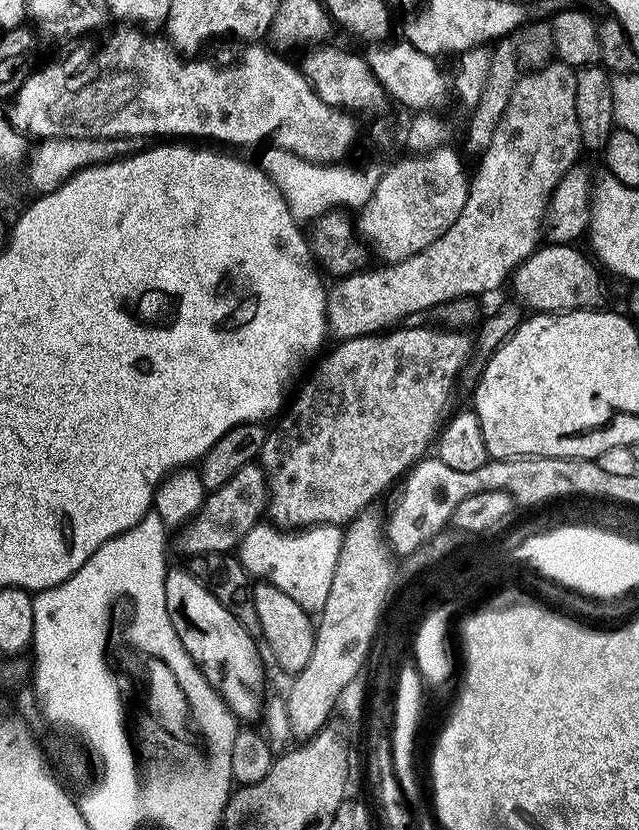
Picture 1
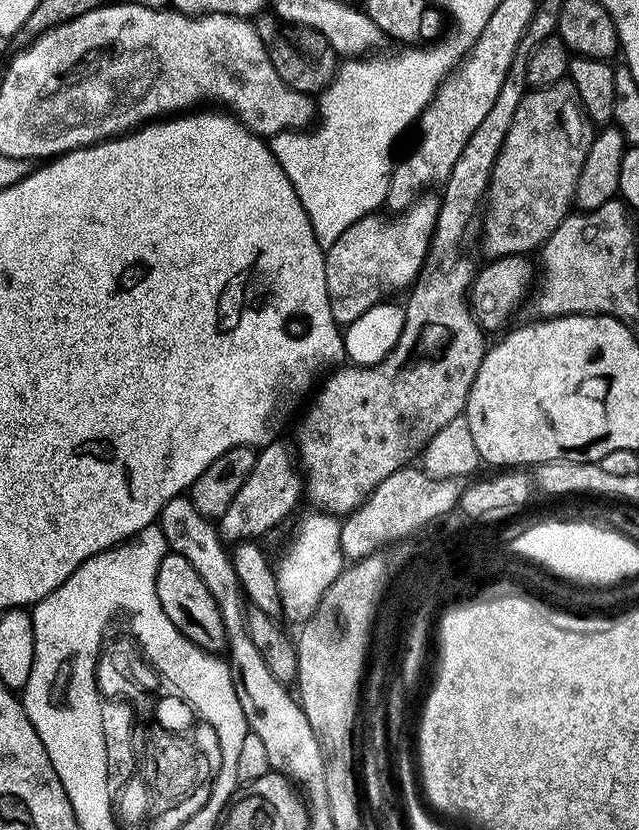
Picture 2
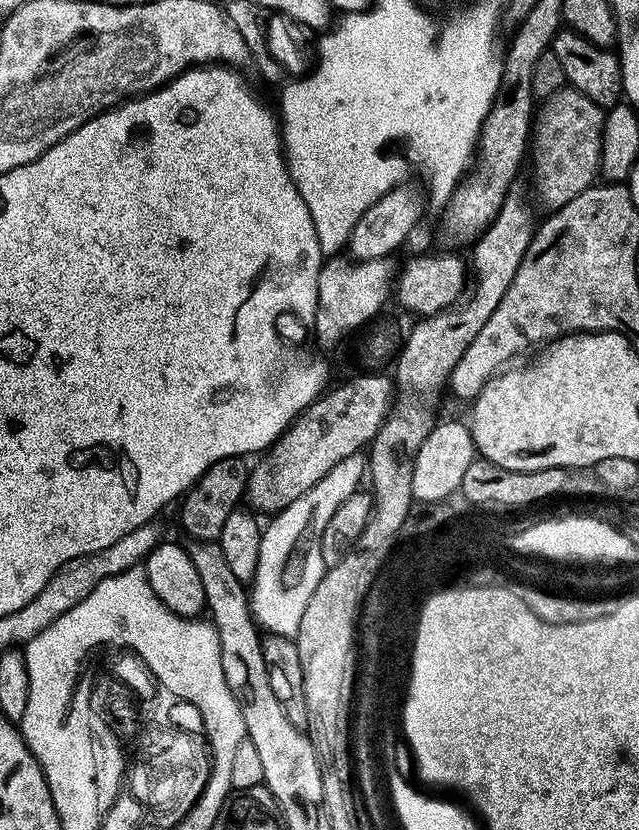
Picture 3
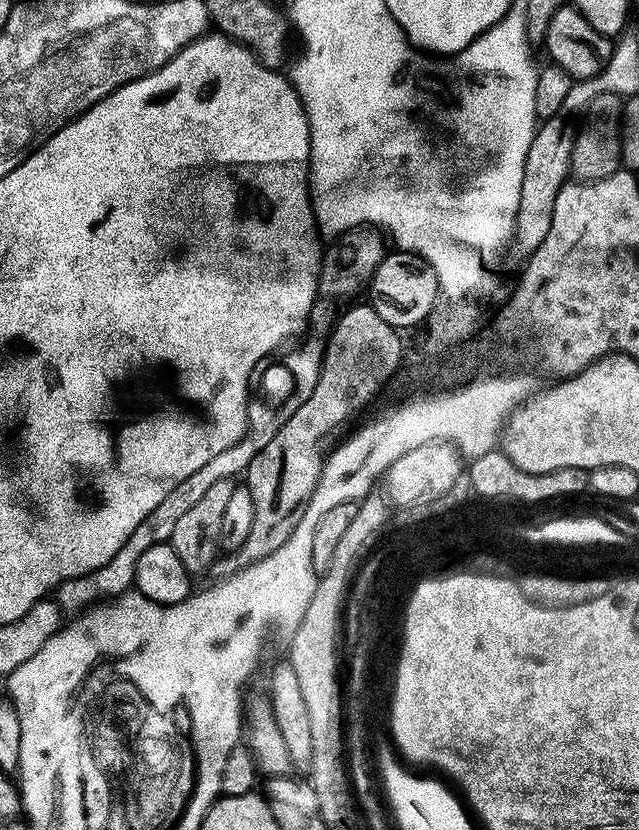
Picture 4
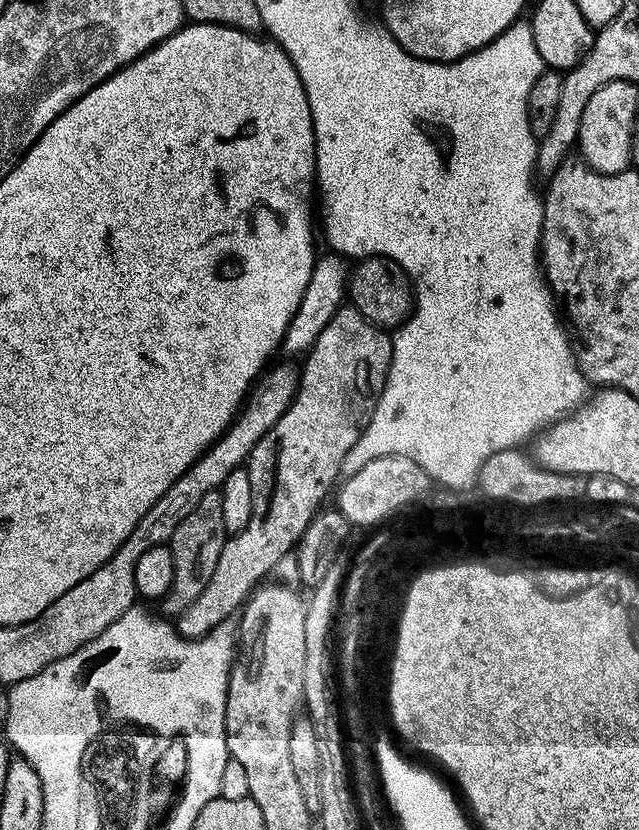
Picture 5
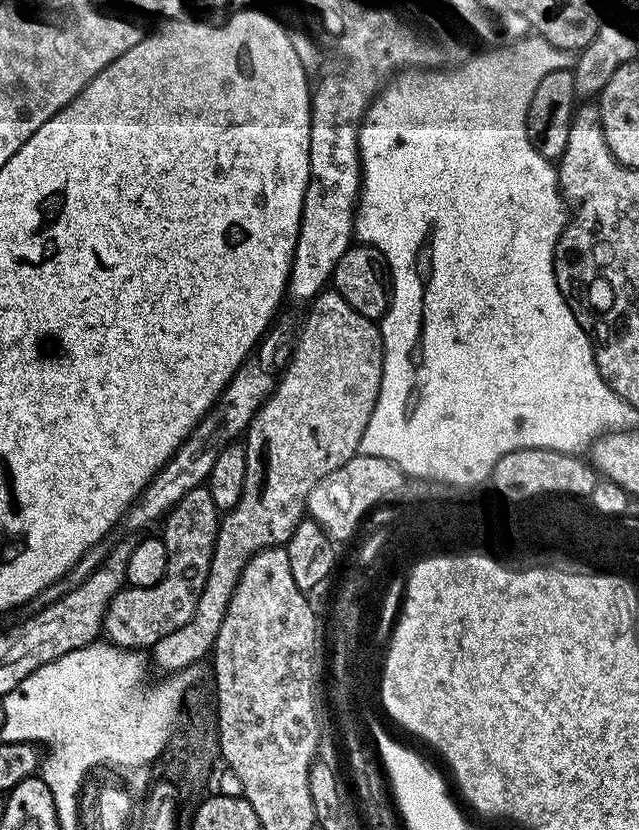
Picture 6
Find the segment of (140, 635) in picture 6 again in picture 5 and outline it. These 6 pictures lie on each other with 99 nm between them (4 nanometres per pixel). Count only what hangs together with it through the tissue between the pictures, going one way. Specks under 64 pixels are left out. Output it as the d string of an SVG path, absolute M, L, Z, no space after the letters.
M219 491L205 494L198 506L178 522L172 532L170 547L174 558L174 582L170 590L162 598L162 605L172 618L179 617L206 590L210 582L210 574L214 574L214 565L218 562L218 554L222 554L222 546L226 539L222 522L222 506Z

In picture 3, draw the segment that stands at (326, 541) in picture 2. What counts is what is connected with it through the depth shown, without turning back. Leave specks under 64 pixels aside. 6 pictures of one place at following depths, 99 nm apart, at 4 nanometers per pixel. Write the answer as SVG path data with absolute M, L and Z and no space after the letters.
M359 455L346 458L322 478L302 498L290 502L279 514L273 515L260 533L260 554L256 577L250 581L252 615L265 633L295 637L302 614L310 603L310 594L318 590L318 582L326 571L322 562L322 530L334 515L334 510L361 487L366 464Z

